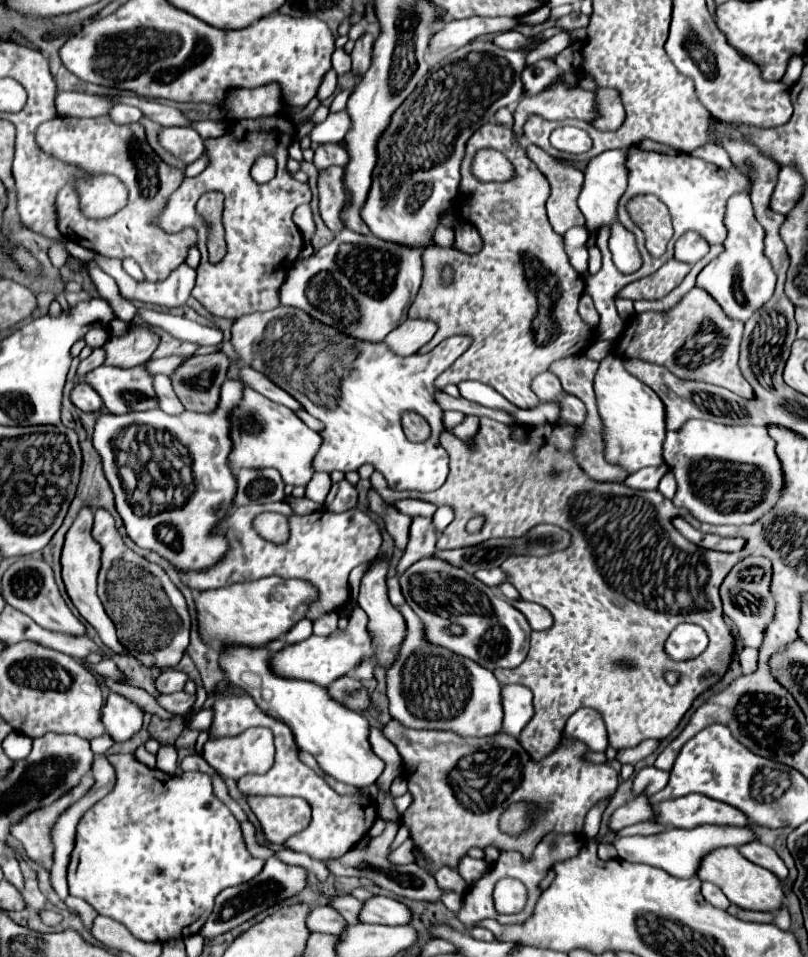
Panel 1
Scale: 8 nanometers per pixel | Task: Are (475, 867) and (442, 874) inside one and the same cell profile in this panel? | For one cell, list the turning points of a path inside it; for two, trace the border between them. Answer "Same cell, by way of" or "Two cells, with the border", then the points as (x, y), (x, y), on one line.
Two cells, with the border (458, 866), (459, 875), (467, 882), (468, 886)

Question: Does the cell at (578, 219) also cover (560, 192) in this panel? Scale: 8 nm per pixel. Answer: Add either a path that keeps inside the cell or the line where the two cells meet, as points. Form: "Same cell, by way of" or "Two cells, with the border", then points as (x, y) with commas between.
Same cell, by way of (572, 206)

